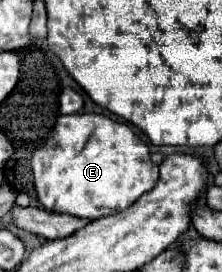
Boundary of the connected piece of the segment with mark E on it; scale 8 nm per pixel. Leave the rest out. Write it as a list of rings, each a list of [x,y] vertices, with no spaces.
[[[93,112],[59,116],[53,134],[35,150],[31,158],[31,168],[33,168],[37,198],[45,210],[89,218],[89,220],[97,220],[129,208],[139,196],[149,192],[159,180],[159,166],[151,162],[147,144],[127,124],[115,122],[107,116]]]

